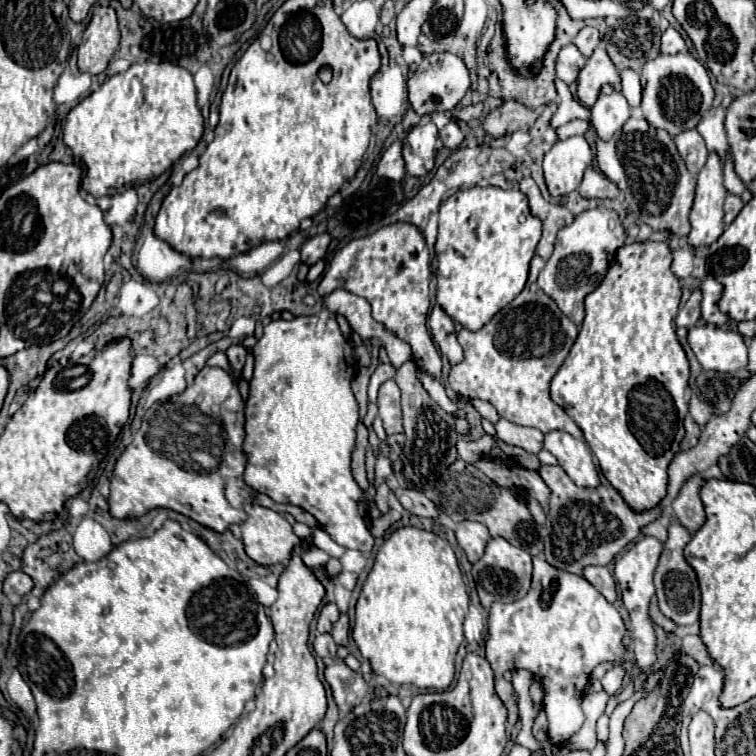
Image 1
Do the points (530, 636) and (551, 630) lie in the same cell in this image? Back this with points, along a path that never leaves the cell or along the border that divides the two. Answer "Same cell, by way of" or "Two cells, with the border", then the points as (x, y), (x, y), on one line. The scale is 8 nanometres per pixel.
Same cell, by way of (540, 633)

